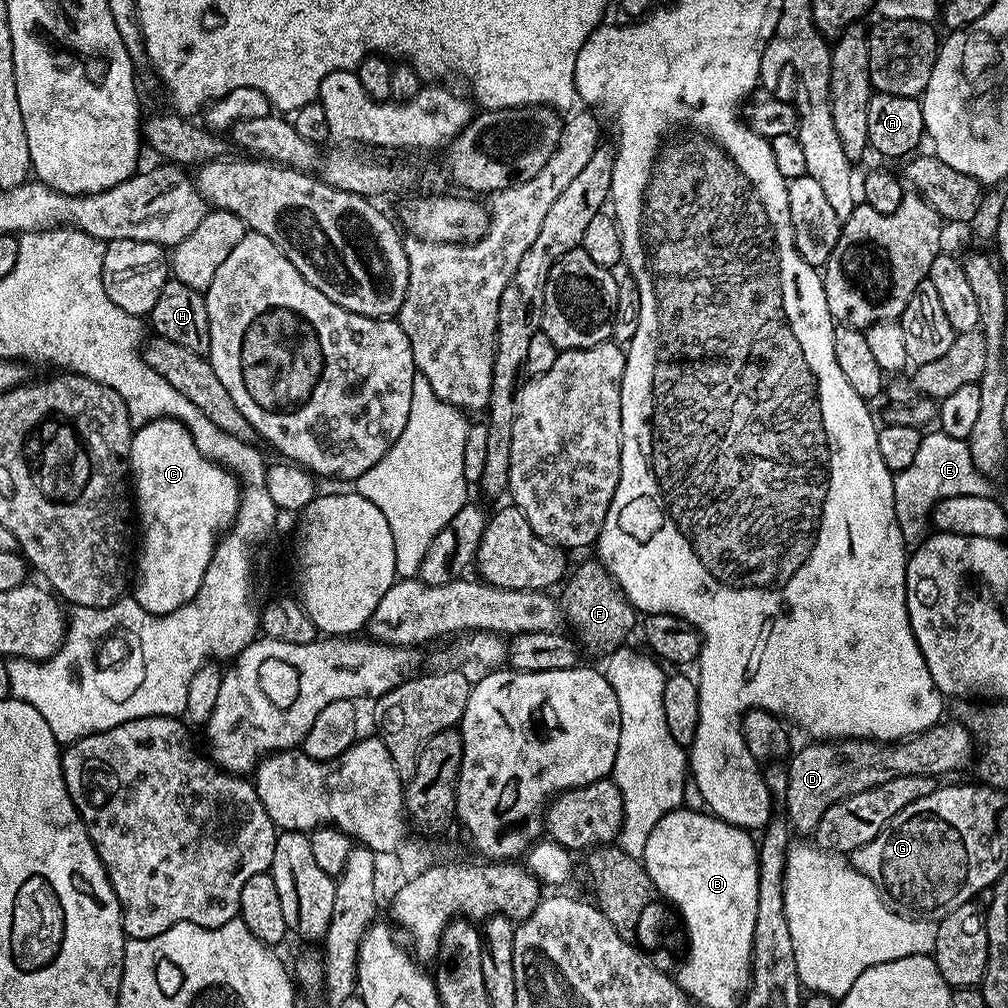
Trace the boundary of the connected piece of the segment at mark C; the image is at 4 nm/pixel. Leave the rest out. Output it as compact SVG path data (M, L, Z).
M151 420L149 424L139 425L132 434L128 463L134 481L138 520L144 523L144 549L140 552L140 576L144 580L137 582L134 599L141 613L168 616L185 604L192 603L198 594L202 578L216 553L218 537L236 519L242 488L237 477L224 465L207 460L202 455L188 433L188 427L178 420Z

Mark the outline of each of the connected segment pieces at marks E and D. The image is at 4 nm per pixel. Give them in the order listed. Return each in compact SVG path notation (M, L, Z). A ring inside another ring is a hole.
M939 430L927 431L921 437L914 461L906 470L893 475L895 517L905 547L914 550L923 543L932 509L938 501L950 497L987 496L992 490L989 484L989 479L974 466L967 441L950 438Z
M941 722L917 736L895 742L878 740L821 740L808 745L787 761L788 781L783 807L788 807L786 819L791 831L815 833L822 814L842 798L882 786L890 778L930 776L941 778L959 764L973 759L974 741L959 723ZM957 724L957 725L956 725ZM793 759L793 760L792 760ZM792 760L792 761L791 761Z

